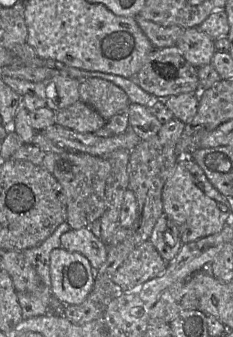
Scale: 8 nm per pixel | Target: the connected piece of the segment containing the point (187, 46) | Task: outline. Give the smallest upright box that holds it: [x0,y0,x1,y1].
[177,27,217,66]

